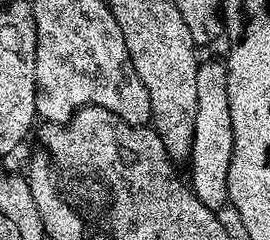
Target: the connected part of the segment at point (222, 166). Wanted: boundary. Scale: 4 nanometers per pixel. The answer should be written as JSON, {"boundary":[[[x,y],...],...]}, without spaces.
{"boundary":[[[204,58],[200,62],[197,69],[197,125],[195,126],[195,132],[193,133],[193,145],[191,146],[191,157],[189,160],[189,166],[191,166],[191,179],[189,175],[189,186],[194,191],[195,196],[199,198],[205,206],[212,209],[220,209],[219,207],[226,208],[227,202],[227,186],[229,185],[229,161],[233,157],[233,121],[229,117],[229,93],[227,92],[227,64],[222,58],[219,59],[206,59]]]}

